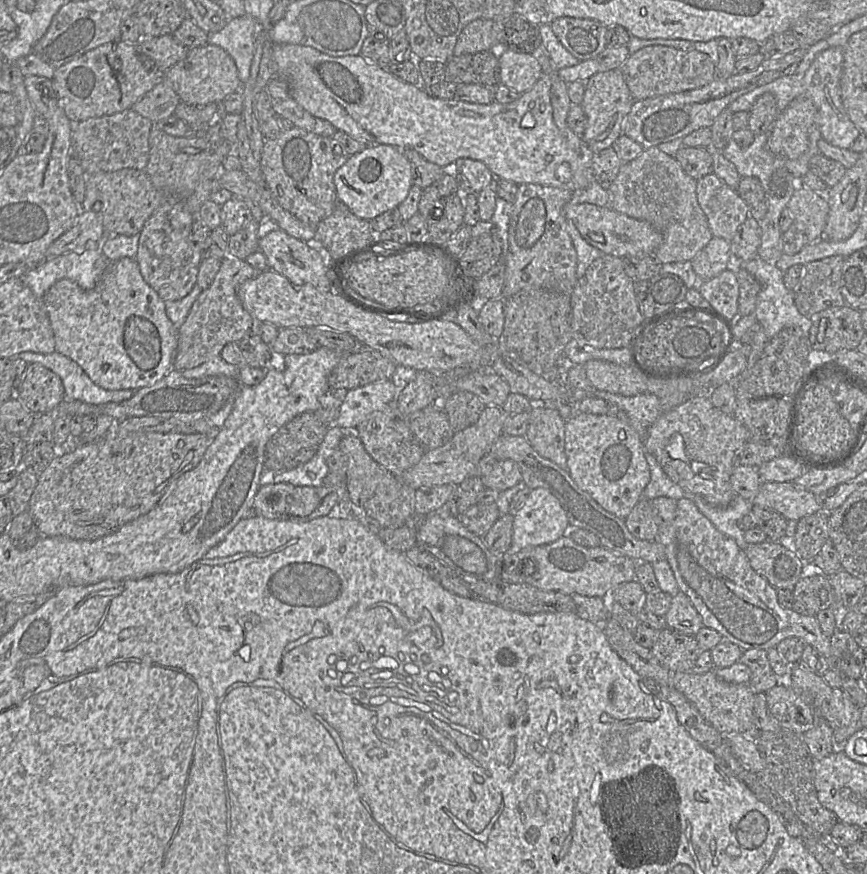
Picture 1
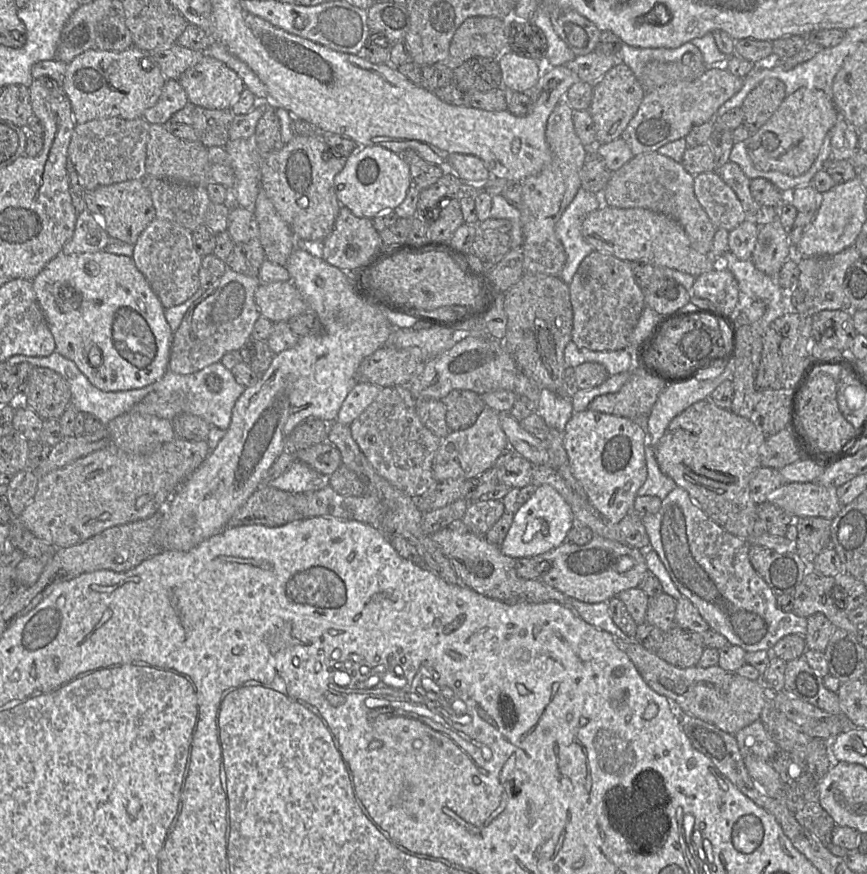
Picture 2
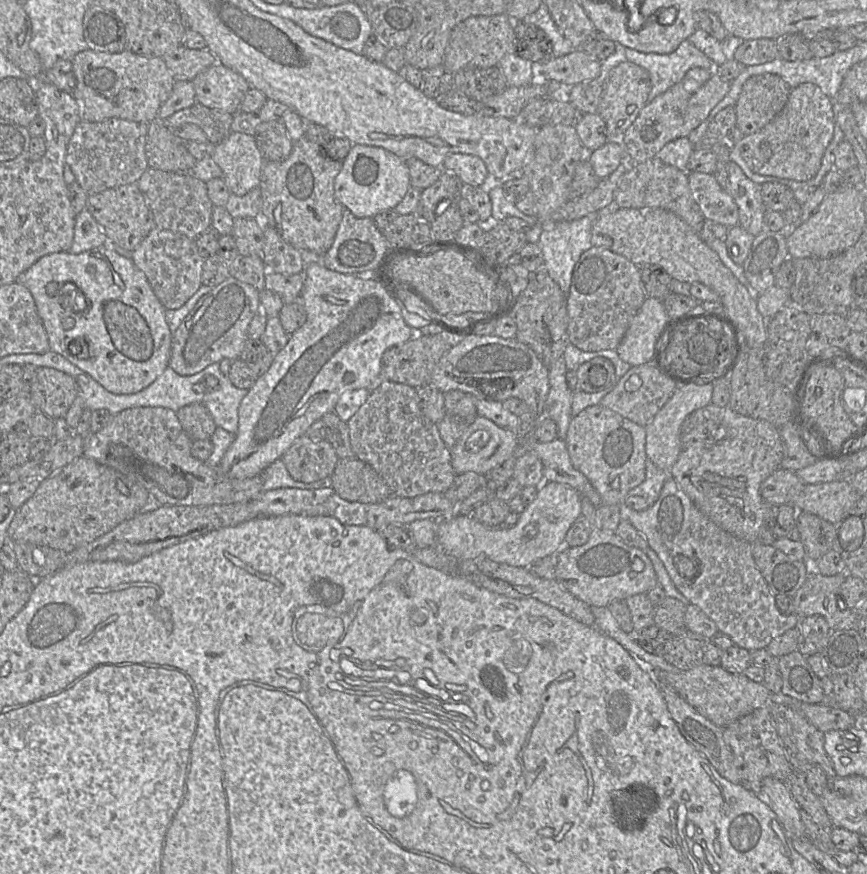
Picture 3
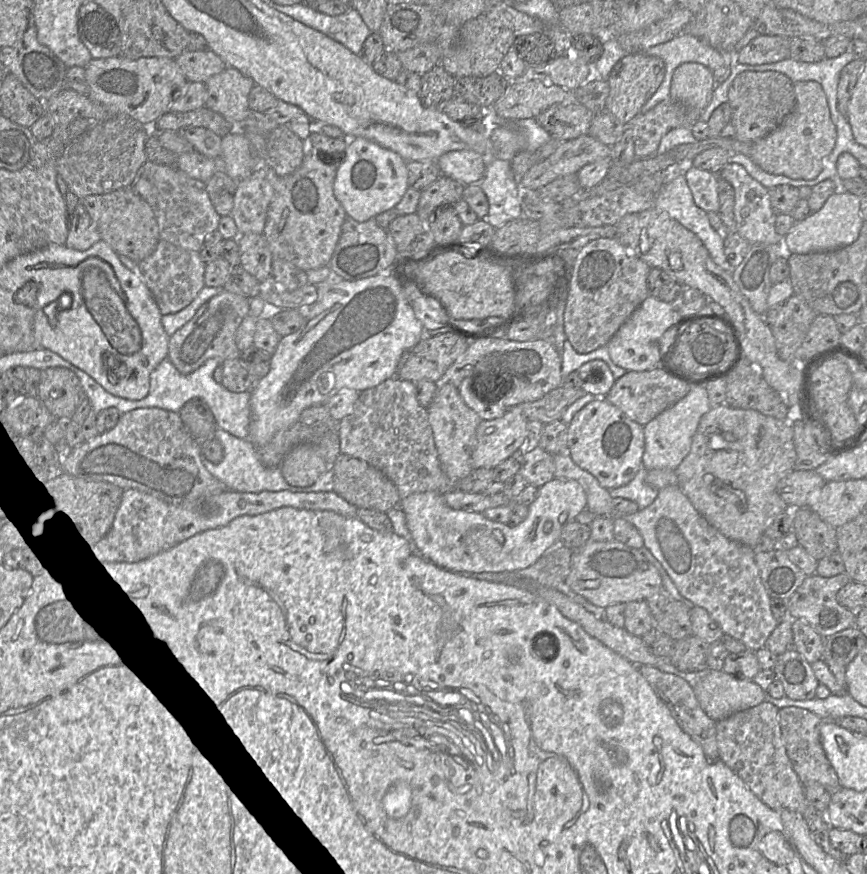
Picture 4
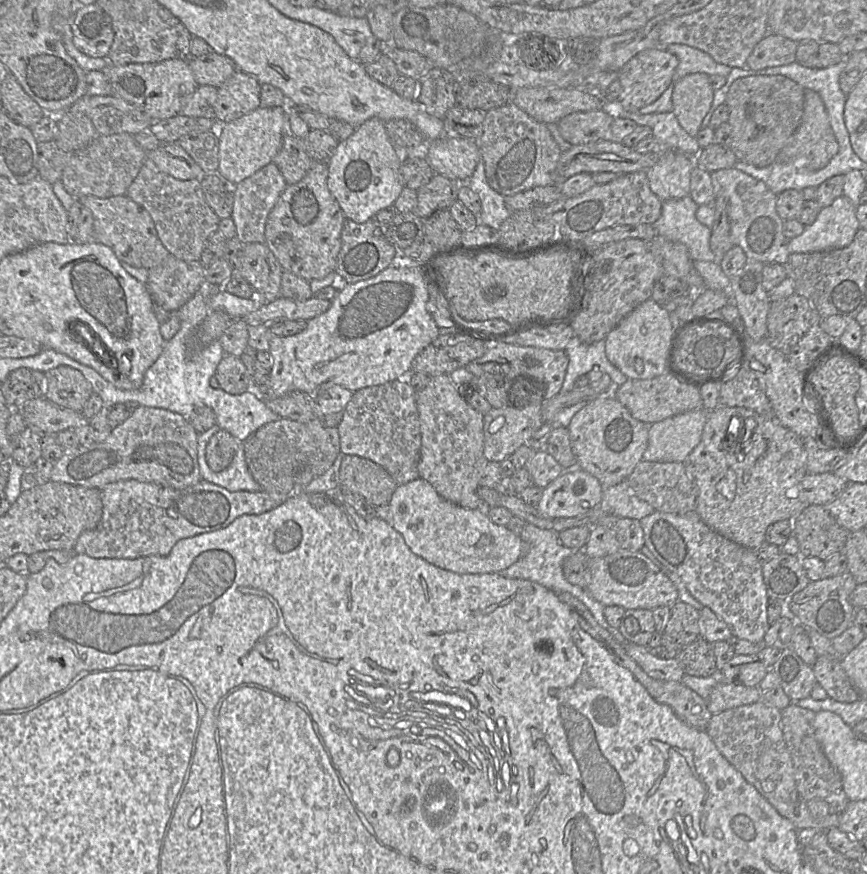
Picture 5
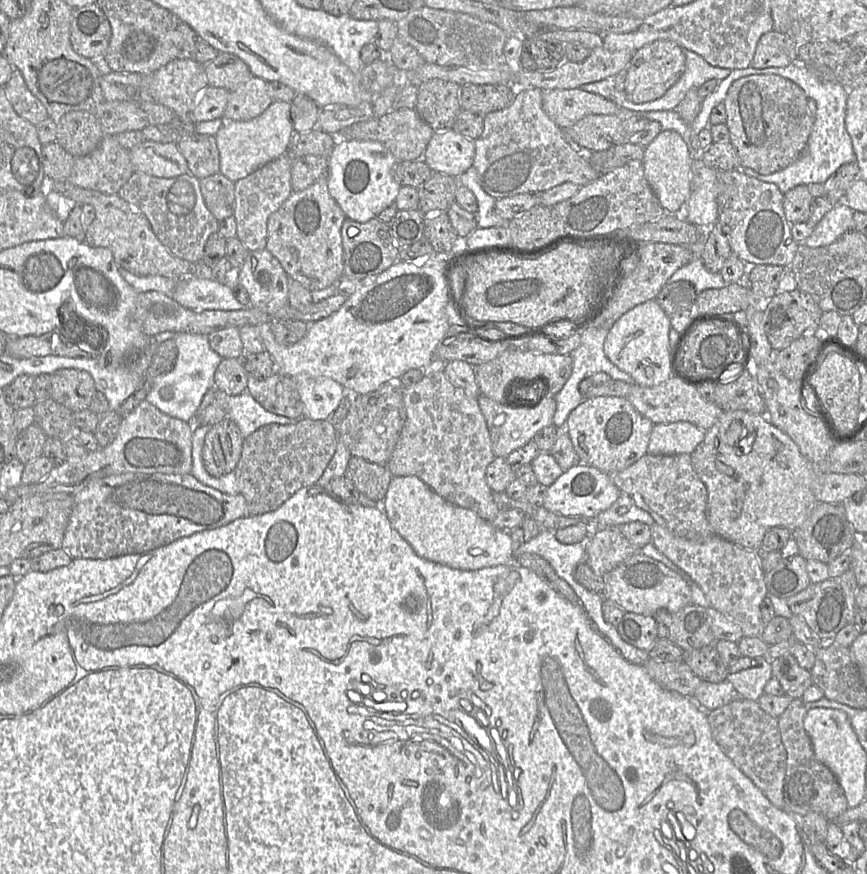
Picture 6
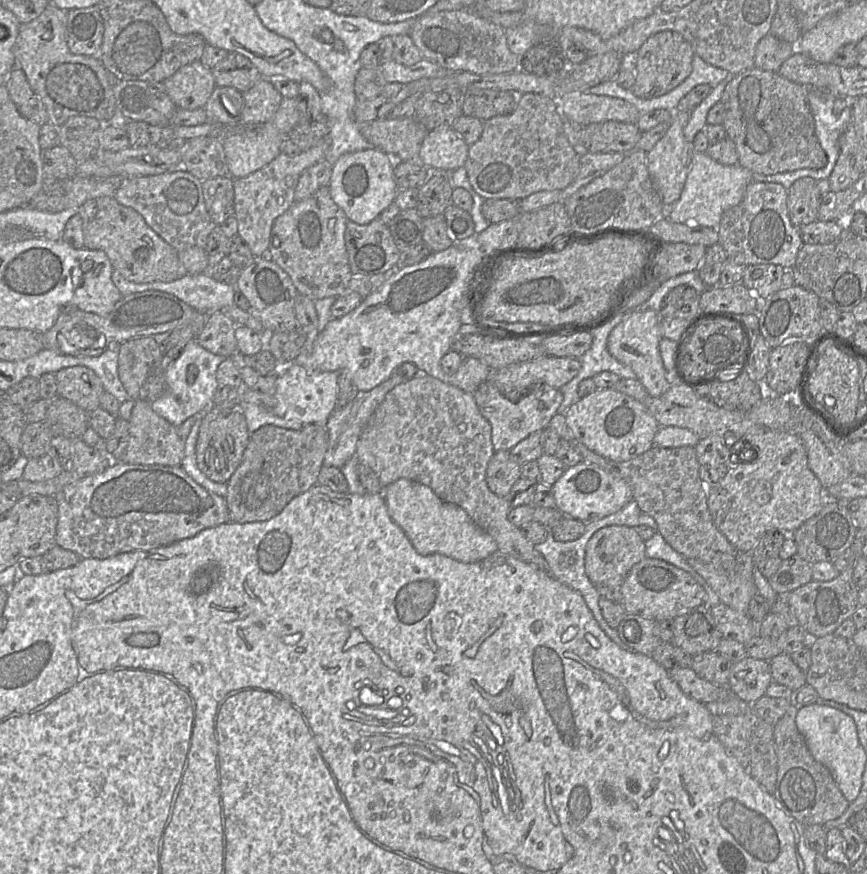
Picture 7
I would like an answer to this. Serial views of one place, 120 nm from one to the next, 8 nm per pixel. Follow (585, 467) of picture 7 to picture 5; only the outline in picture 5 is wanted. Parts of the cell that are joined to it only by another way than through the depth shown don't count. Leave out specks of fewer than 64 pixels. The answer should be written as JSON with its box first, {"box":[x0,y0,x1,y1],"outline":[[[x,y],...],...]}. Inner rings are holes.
{"box":[535,467,603,518],"outline":[[[575,467],[564,470],[543,489],[535,508],[546,518],[573,518],[598,506],[603,490],[596,477]]]}

